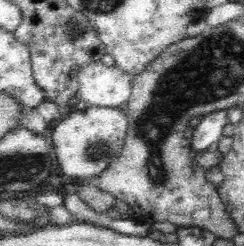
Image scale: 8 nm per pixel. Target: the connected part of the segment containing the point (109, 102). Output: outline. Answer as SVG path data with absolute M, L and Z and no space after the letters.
M100 60L90 62L78 72L76 96L87 107L123 108L131 96L132 78L121 68L106 66Z

